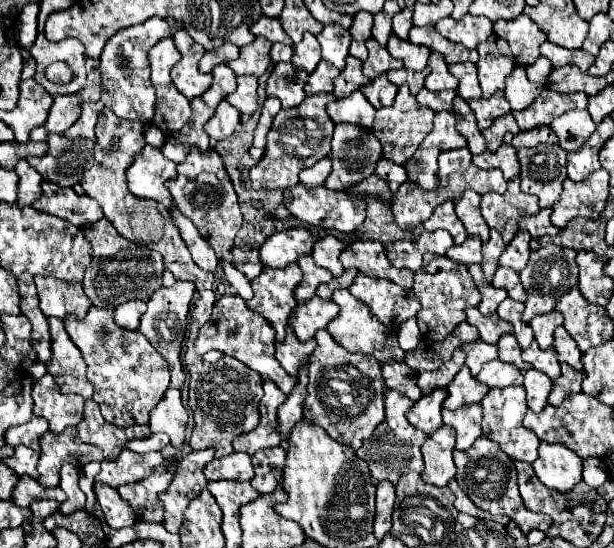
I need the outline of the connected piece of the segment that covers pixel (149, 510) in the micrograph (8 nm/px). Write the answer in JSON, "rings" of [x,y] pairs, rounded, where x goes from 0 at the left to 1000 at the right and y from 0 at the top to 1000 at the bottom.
{"rings":[[[270,847],[257,850],[244,872],[218,883],[202,883],[192,891],[192,901],[199,905],[199,912],[205,912],[218,927],[225,949],[231,953],[264,956],[267,949],[261,898],[267,898],[280,880],[280,865],[274,865],[267,854]]]}

